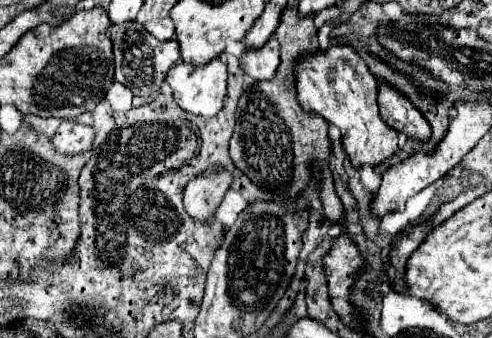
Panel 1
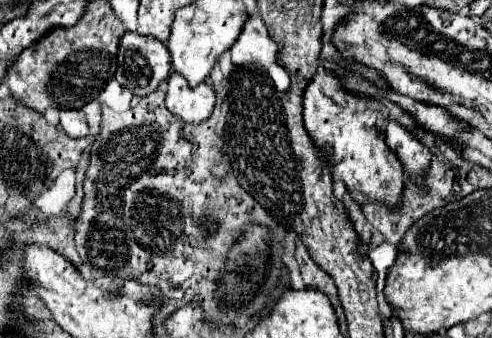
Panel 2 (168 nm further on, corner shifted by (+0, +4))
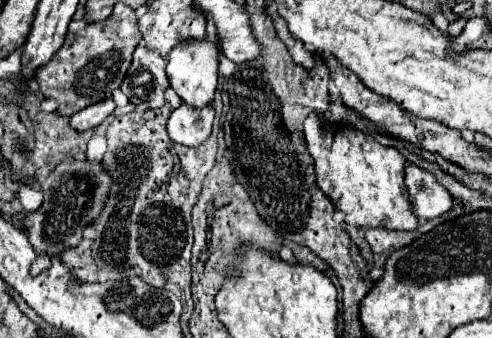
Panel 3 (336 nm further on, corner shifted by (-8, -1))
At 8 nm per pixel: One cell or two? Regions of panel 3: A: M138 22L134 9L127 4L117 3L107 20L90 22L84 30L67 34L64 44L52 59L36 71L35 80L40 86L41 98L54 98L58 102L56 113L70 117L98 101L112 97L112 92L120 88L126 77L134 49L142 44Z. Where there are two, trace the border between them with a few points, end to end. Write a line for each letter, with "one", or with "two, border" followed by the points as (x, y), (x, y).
A: one

